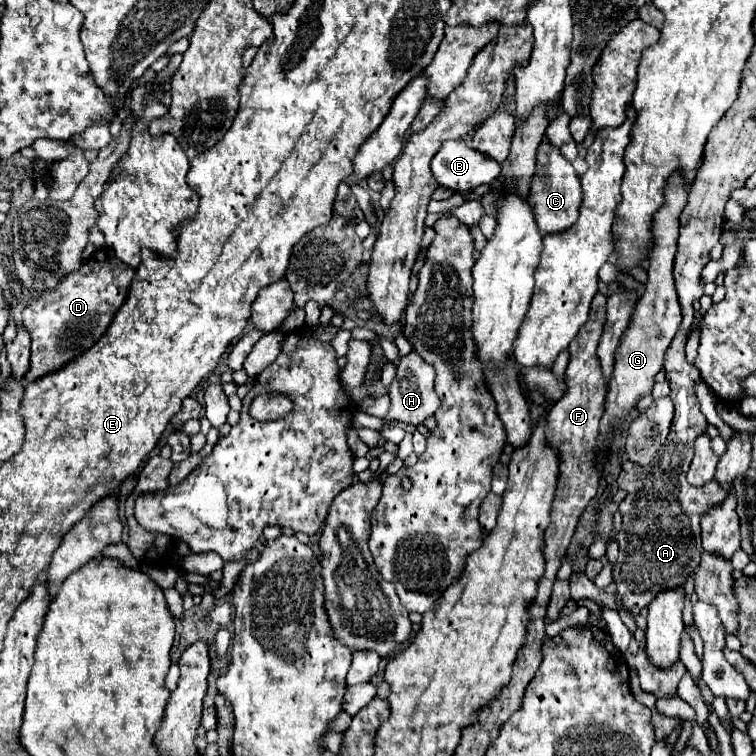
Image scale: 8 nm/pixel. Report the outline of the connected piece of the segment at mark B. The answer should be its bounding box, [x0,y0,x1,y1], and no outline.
[431,140,501,192]

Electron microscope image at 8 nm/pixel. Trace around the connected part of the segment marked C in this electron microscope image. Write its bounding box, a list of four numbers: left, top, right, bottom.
[529,140,581,234]

